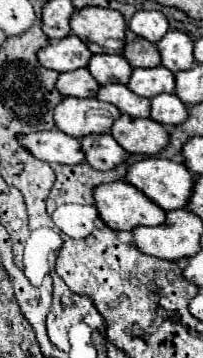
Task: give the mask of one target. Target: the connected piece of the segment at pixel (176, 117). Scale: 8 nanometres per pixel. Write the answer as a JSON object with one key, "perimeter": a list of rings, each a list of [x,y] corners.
{"perimeter":[[[161,93],[151,99],[151,119],[161,125],[179,125],[187,117],[187,105],[175,93]]]}

